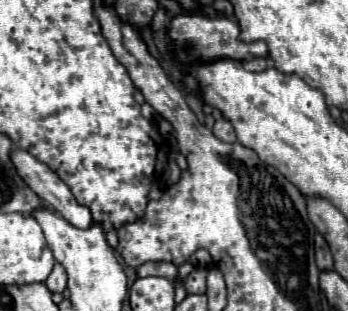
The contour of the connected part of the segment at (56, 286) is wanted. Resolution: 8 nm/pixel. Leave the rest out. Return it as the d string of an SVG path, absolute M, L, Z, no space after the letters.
M56 264L50 278L46 280L46 286L50 288L50 292L62 292L66 288L66 270L62 264Z

